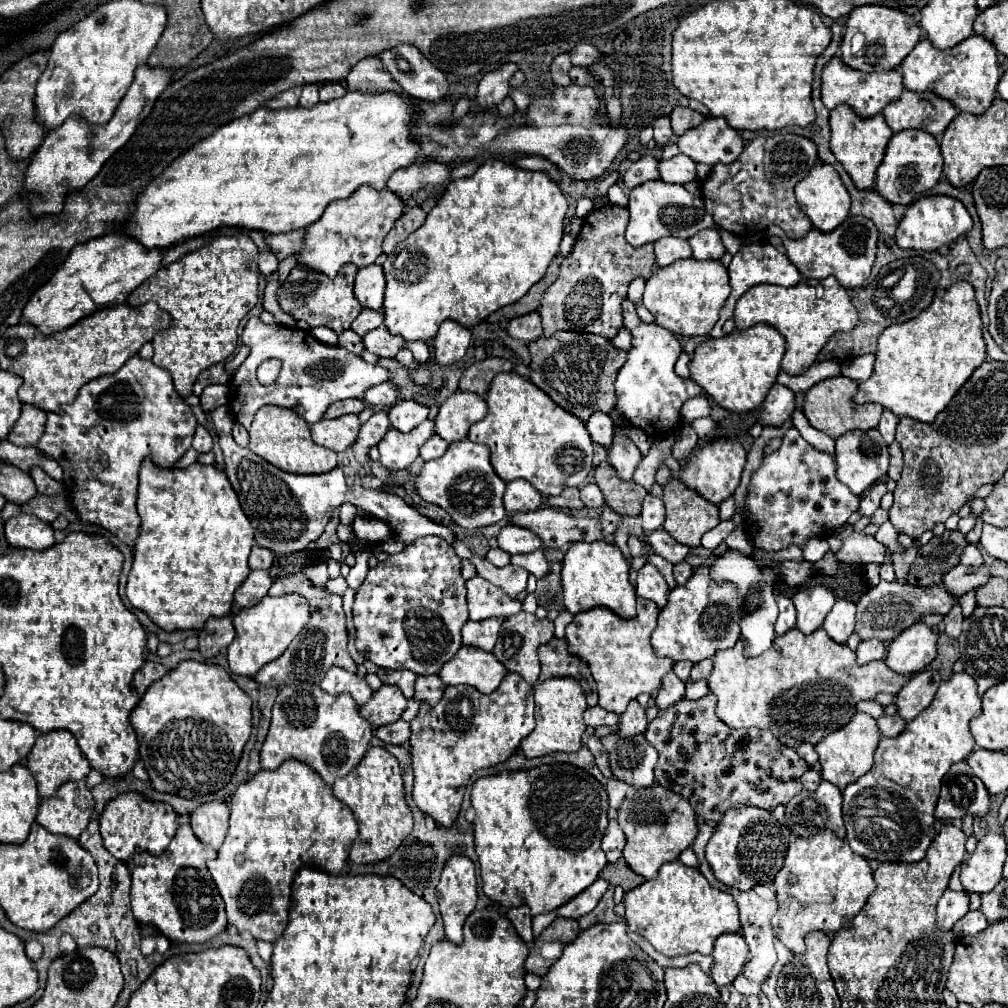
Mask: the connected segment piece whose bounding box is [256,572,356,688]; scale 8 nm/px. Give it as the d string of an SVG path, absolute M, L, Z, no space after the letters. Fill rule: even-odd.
M302 572L278 578L272 584L268 594L270 596L284 596L284 594L292 594L292 592L296 592L308 600L310 620L304 626L304 630L292 640L292 644L288 646L288 650L282 656L278 656L276 660L272 660L264 668L260 668L260 672L256 674L256 680L264 686L280 688L280 686L294 684L294 682L318 684L330 666L340 666L348 672L356 672L356 662L350 658L350 654L346 650L348 632L346 632L346 614L342 610L342 598L330 594L328 590L316 588Z

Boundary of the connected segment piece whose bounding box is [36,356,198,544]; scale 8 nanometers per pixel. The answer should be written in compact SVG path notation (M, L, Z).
M134 356L118 372L102 376L100 380L92 380L80 388L80 394L72 404L68 404L68 408L64 408L64 414L48 414L44 434L36 442L36 448L46 456L52 456L62 466L66 492L80 520L100 524L116 534L124 544L132 544L140 530L136 492L142 460L150 454L160 466L174 466L174 462L190 448L196 426L198 424L190 406L174 390L170 372L156 366L152 360Z

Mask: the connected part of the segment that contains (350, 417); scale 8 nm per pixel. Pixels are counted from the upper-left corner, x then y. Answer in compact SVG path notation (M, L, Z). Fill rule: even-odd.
M346 414L334 420L320 420L310 426L312 440L334 452L348 450L360 430L360 420L356 414Z

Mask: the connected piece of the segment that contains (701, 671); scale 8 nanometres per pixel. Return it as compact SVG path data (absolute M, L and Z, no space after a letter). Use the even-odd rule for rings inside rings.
M704 660L704 662L700 662L700 664L694 664L692 674L690 674L690 680L708 678L708 676L710 676L710 670L712 670L712 660Z

